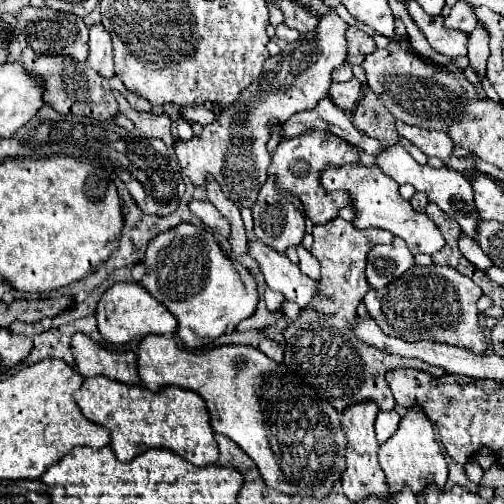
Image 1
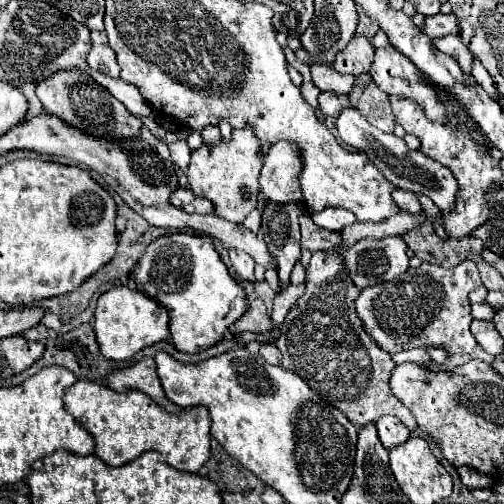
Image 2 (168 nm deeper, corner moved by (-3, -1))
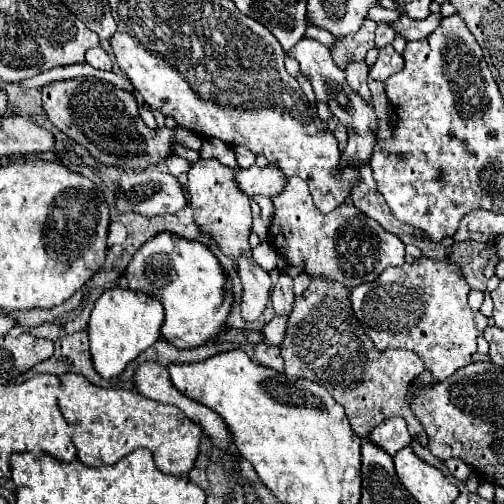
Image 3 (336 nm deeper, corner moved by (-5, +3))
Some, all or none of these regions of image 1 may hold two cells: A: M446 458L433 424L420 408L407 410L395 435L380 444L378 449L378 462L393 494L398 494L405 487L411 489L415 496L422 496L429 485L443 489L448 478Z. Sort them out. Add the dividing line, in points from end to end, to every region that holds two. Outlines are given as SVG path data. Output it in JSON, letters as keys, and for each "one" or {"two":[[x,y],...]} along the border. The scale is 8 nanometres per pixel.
{"A":"one"}

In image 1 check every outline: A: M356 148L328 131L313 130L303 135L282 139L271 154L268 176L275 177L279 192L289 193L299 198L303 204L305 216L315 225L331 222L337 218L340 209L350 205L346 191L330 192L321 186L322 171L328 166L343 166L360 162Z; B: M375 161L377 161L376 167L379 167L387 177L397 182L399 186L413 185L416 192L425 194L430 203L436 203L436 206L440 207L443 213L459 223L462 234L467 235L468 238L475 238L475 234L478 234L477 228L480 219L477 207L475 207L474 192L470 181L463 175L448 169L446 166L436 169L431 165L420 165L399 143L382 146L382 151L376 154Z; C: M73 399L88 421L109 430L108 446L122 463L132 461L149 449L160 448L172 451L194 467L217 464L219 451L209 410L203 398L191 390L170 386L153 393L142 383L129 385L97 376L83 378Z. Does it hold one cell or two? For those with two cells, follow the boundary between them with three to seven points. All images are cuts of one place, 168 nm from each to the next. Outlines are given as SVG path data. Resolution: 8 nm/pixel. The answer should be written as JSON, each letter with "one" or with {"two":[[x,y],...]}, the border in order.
{"A":"one","B":"one","C":"one"}

